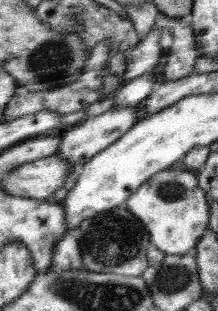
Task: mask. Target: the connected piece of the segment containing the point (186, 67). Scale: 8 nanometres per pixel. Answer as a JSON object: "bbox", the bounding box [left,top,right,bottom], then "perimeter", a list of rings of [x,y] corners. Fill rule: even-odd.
{"bbox":[153,18,198,80],"perimeter":[[[165,18],[154,22],[153,29],[169,30],[173,38],[167,50],[167,64],[164,69],[165,80],[179,80],[191,75],[197,62],[198,45],[189,24],[183,24],[179,18]]]}

